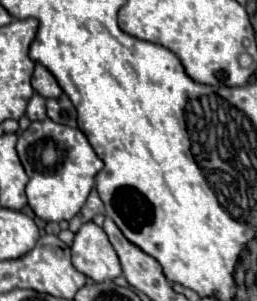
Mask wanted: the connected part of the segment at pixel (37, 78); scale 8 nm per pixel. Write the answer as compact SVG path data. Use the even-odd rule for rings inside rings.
M36 64L34 76L32 76L32 88L44 98L58 98L62 94L62 88L58 86L56 78L42 64Z

